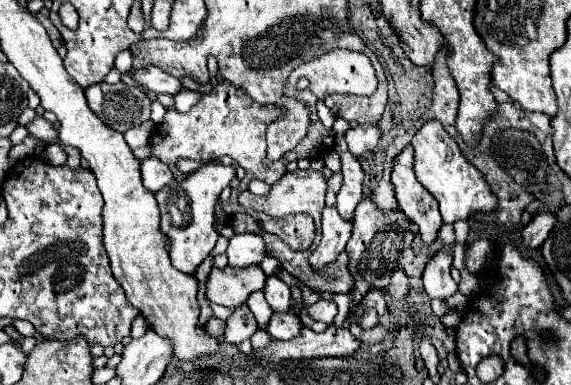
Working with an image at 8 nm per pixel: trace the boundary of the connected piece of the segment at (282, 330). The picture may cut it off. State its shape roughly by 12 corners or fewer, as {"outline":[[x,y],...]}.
{"outline":[[291,312],[273,314],[267,332],[275,340],[295,338],[301,322]]}

